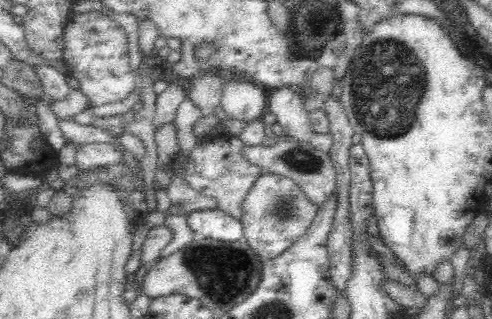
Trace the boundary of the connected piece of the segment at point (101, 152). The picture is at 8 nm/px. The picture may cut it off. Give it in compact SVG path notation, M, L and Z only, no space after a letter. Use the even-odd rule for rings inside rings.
M86 143L75 150L75 166L78 171L108 168L110 164L122 163L123 153L113 143Z

